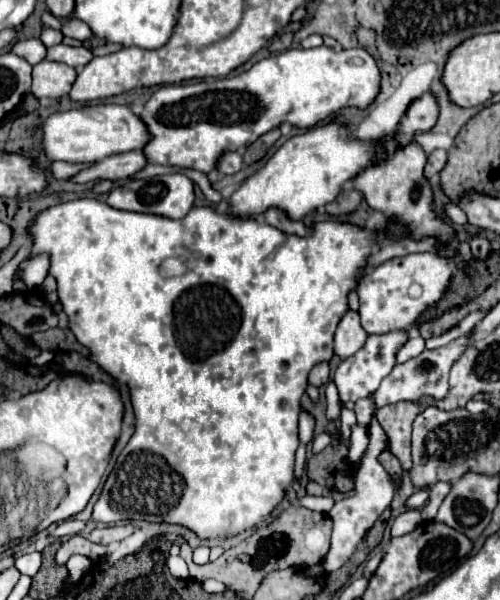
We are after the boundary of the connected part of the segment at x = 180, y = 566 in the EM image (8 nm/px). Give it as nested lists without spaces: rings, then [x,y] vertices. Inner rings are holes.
[[[169,557],[167,559],[167,569],[173,577],[189,577],[189,569],[187,563],[181,557]]]

